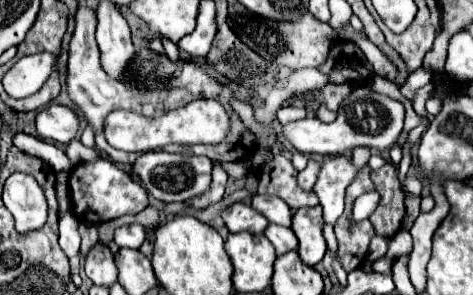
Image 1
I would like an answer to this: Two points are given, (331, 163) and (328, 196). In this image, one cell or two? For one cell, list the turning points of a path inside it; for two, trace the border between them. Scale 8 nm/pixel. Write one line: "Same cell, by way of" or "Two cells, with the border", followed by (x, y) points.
Same cell, by way of (324, 180)

